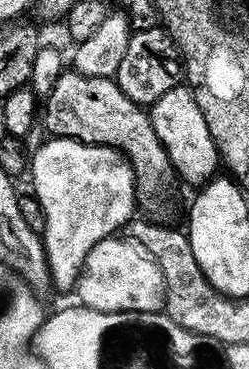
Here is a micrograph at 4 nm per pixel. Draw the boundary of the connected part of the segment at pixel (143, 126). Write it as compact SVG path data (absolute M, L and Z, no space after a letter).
M73 69L63 70L52 93L44 97L40 123L46 126L45 134L55 139L75 139L78 143L93 143L122 152L134 171L134 194L141 214L157 224L175 222L180 180L174 174L172 161L152 129L149 114L133 103L113 78L88 77Z

